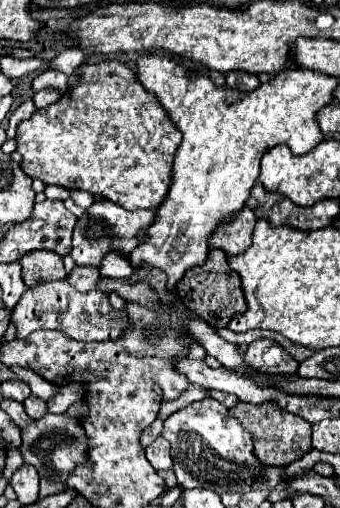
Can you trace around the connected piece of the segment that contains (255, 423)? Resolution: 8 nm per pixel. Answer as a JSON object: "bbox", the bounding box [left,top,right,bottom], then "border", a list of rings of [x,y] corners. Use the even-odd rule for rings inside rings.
{"bbox":[231,403,313,465],"border":[[[239,403],[231,407],[231,415],[237,417],[241,425],[253,433],[255,455],[265,465],[289,465],[313,449],[311,447],[311,425],[297,415],[281,411],[275,403],[263,403],[263,405]]]}

